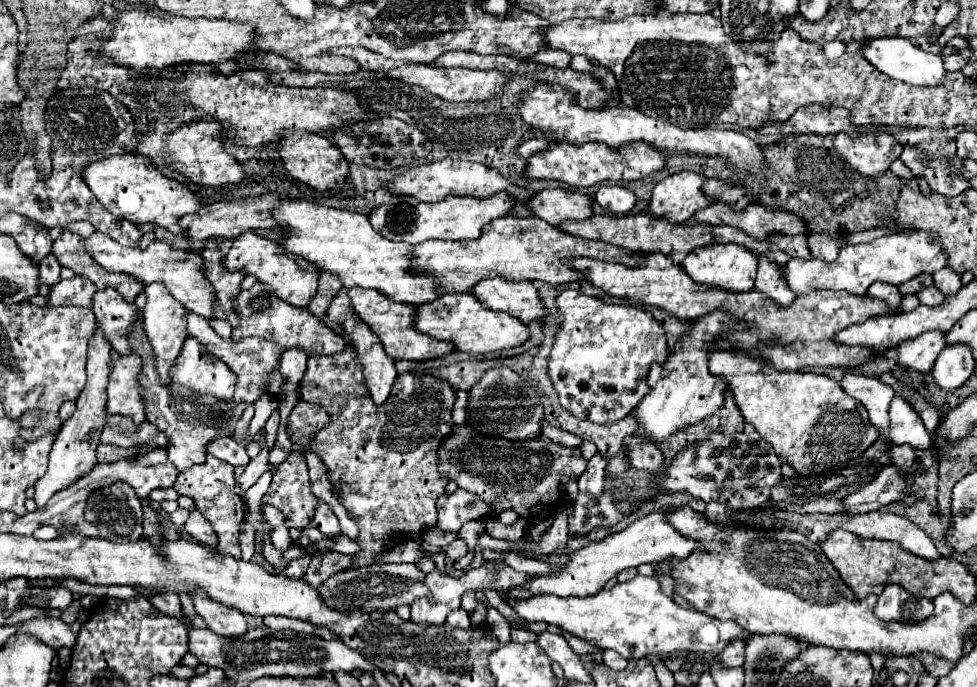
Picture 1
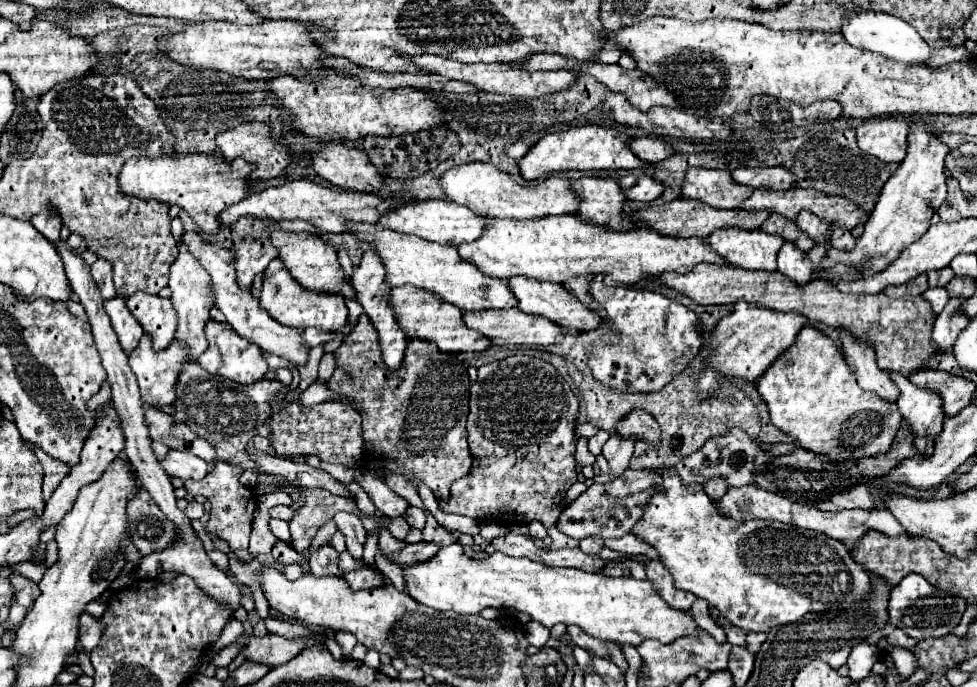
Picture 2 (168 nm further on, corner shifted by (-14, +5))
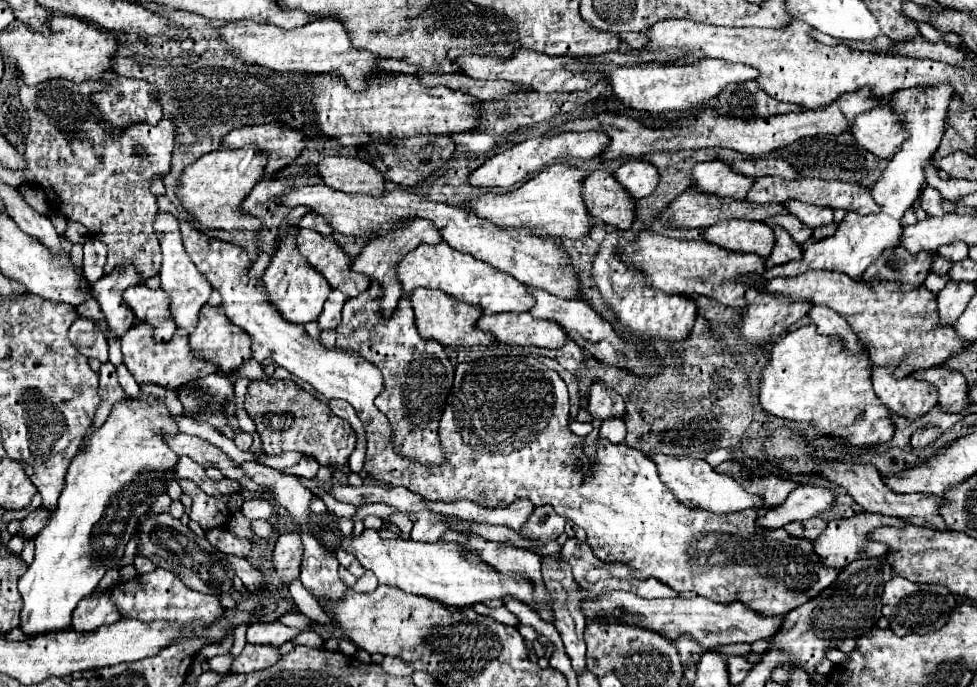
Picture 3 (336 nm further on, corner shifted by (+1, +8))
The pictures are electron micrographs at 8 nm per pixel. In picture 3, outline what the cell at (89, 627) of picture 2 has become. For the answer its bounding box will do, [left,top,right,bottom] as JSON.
[71,591,121,631]

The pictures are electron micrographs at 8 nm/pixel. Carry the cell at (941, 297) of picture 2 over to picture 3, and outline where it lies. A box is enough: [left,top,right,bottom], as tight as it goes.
[923,273,949,293]

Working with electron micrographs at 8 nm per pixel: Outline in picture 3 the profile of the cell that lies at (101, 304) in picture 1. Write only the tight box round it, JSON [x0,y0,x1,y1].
[123,285,175,343]

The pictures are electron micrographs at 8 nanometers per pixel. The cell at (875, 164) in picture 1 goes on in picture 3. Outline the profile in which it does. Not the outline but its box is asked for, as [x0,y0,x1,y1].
[851,105,907,159]

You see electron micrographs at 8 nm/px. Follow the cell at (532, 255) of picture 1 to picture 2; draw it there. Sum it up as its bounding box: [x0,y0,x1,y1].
[458,216,726,286]

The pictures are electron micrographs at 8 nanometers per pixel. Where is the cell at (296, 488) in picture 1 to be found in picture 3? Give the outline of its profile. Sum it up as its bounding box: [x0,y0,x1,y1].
[273,531,303,585]

